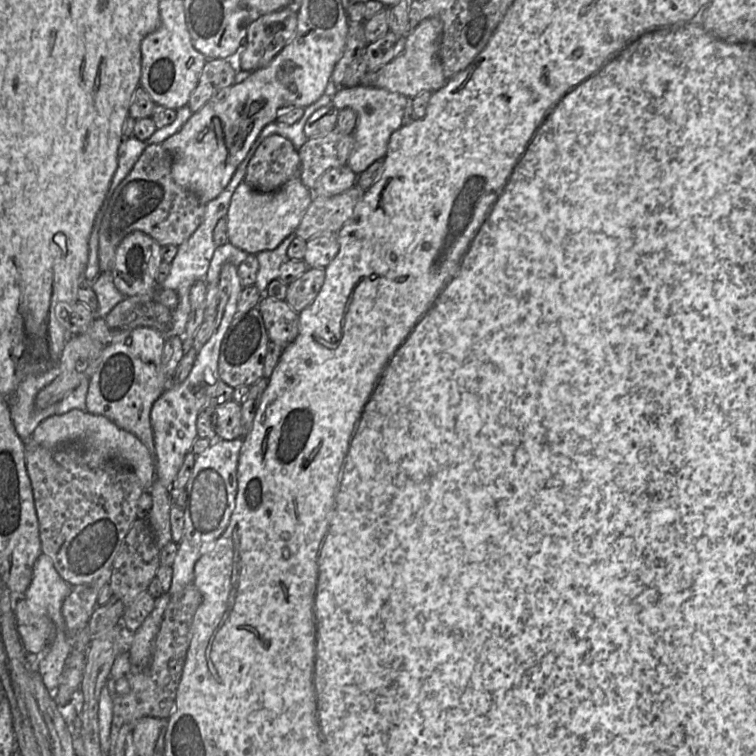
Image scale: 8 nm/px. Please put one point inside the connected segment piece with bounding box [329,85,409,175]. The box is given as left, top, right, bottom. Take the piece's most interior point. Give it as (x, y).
(380, 112)

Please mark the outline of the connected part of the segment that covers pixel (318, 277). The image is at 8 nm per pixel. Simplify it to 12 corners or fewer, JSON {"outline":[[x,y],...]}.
{"outline":[[308,268],[287,285],[285,301],[300,313],[317,297],[325,268]]}

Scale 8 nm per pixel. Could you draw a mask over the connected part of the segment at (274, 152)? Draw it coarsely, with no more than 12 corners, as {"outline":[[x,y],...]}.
{"outline":[[274,134],[258,146],[244,182],[271,193],[300,177],[299,153]]}

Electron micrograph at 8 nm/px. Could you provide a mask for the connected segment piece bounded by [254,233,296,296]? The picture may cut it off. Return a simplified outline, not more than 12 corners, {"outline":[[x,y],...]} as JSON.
{"outline":[[292,233],[275,249],[256,254],[259,268],[254,285],[262,296],[289,260]]}

